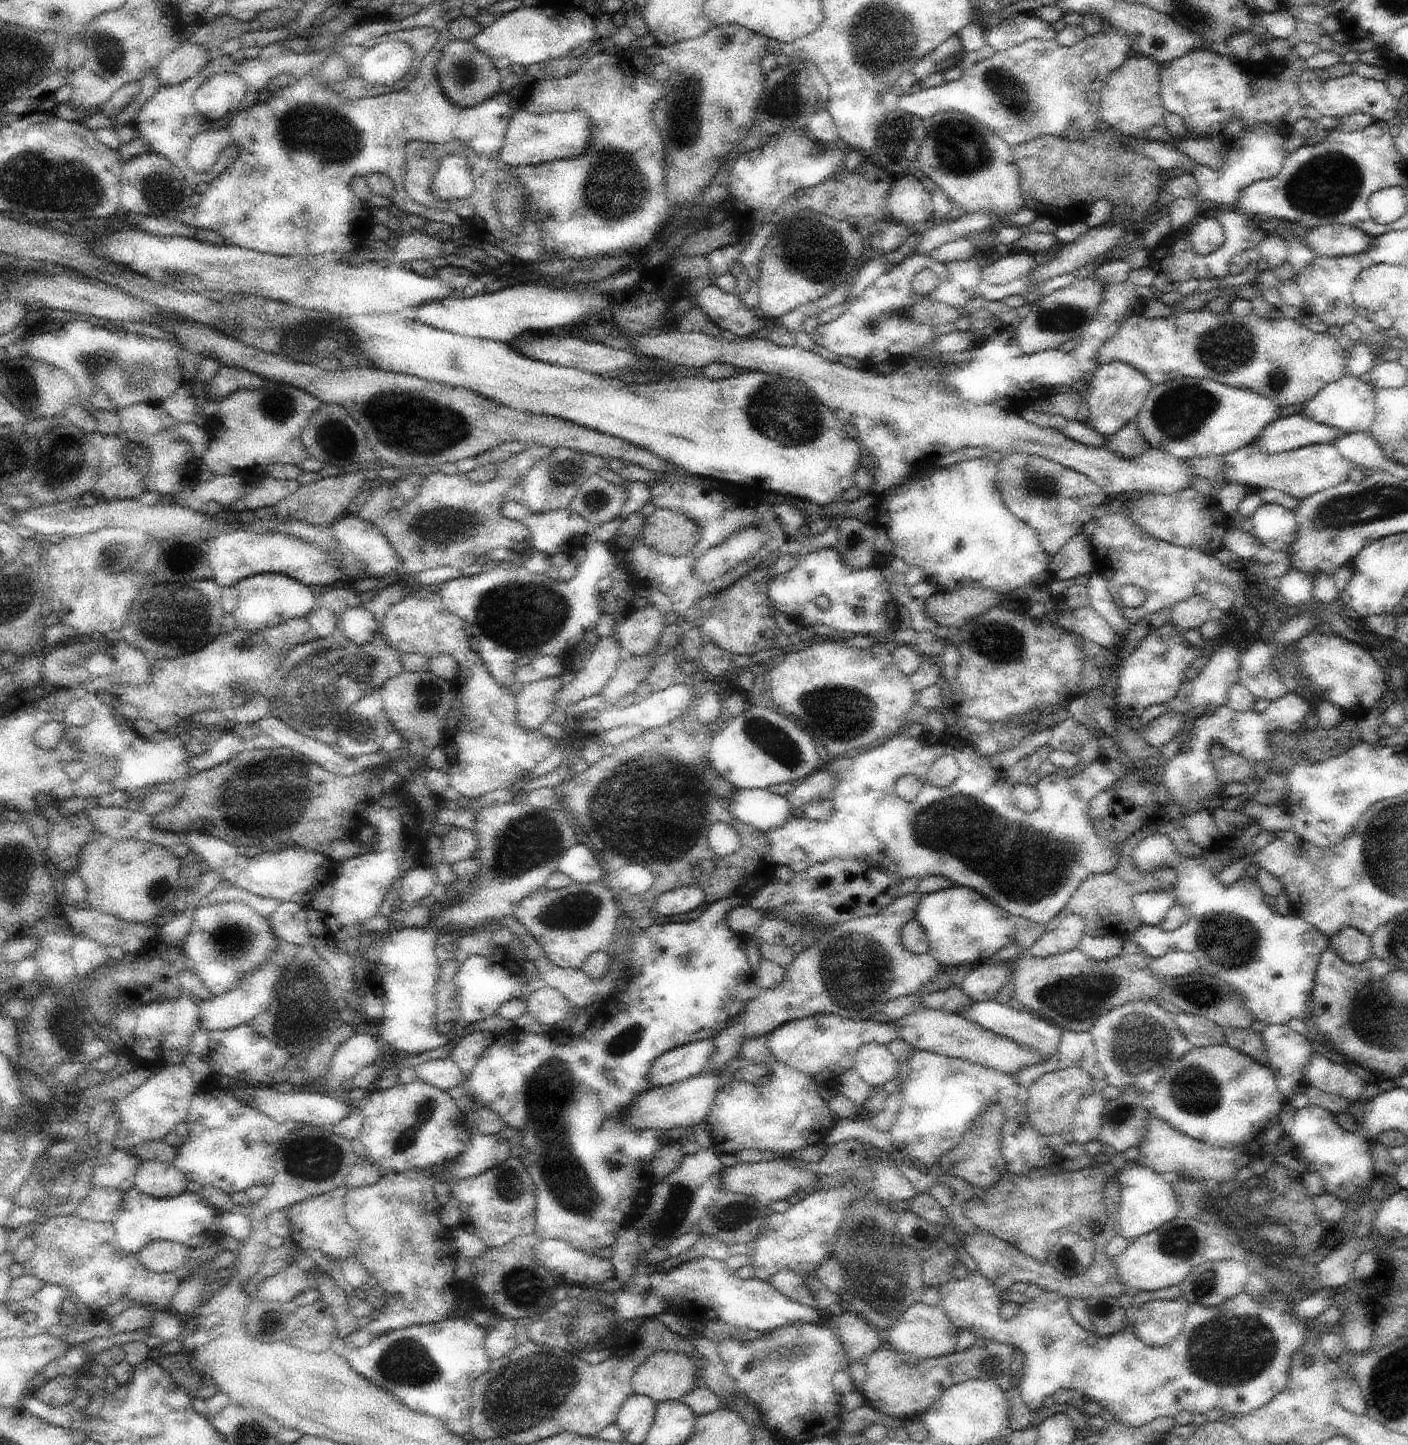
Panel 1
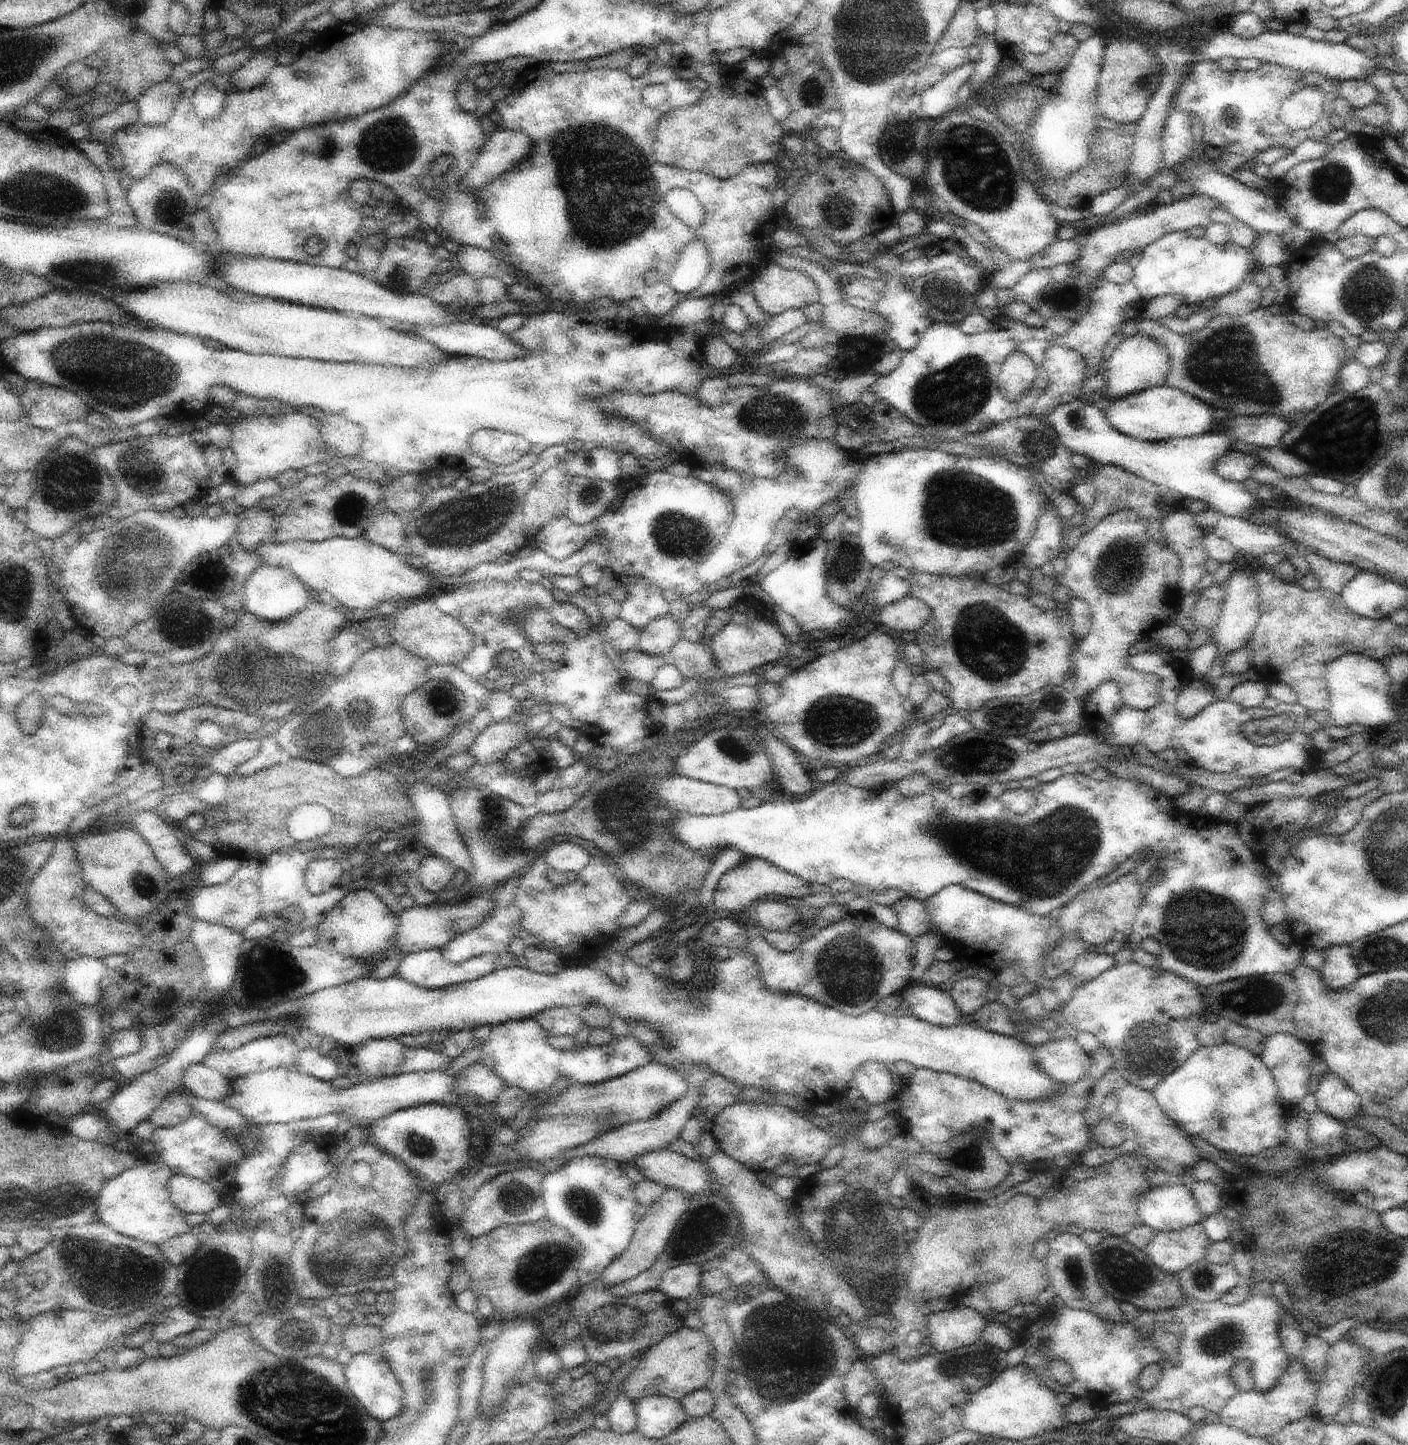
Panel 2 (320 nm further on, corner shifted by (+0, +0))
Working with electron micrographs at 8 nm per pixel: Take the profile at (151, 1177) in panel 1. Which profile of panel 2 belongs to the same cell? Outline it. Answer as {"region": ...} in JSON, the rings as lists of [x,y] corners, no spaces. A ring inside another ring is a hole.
{"region":[[[172,1175],[168,1190],[172,1202],[184,1215],[190,1213],[207,1215],[223,1204],[220,1194],[211,1184],[188,1175]]]}

